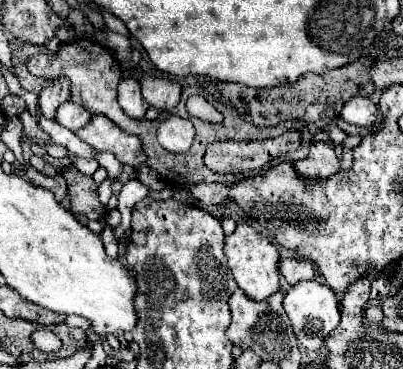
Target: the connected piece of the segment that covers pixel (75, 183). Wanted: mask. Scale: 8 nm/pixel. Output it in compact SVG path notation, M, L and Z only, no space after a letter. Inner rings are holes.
M69 166L63 172L63 178L67 180L67 188L69 188L71 212L83 214L89 220L103 220L107 208L99 202L97 184L93 182L93 178L81 174L75 166Z

